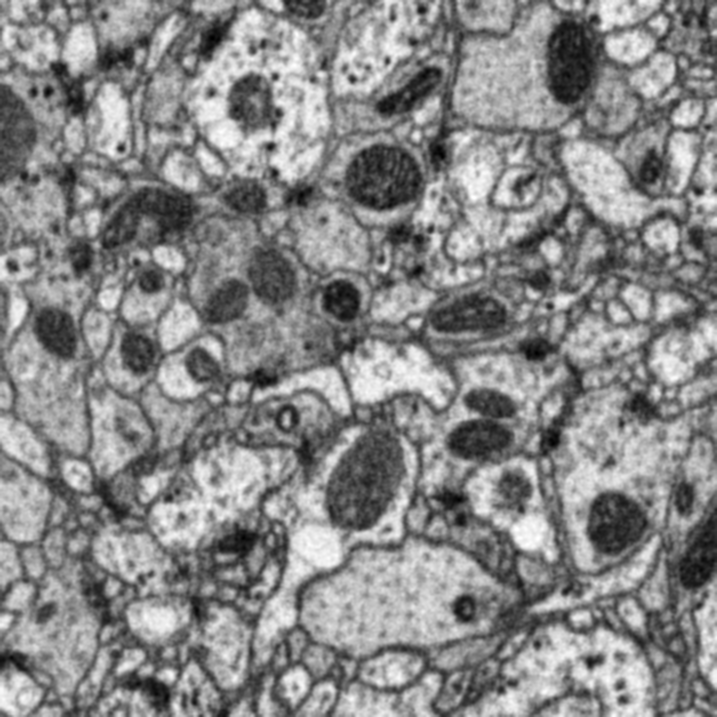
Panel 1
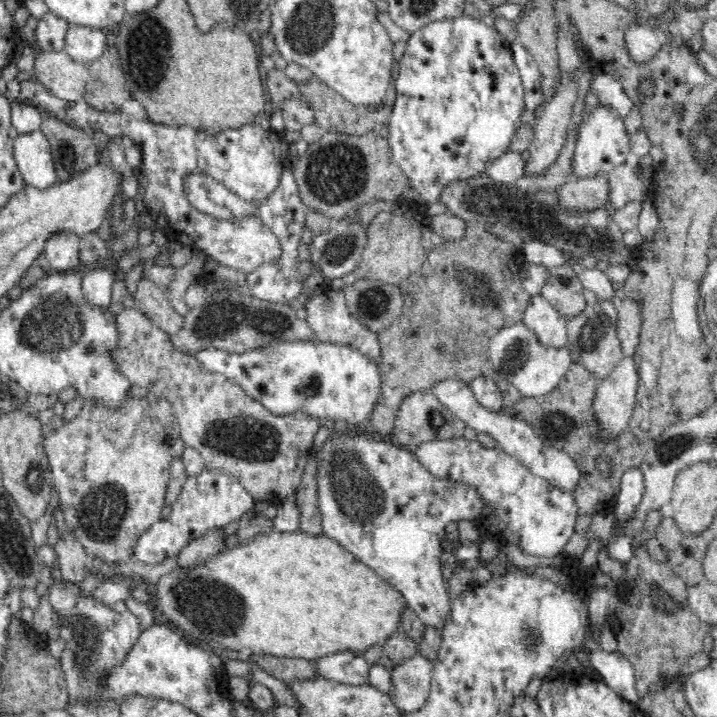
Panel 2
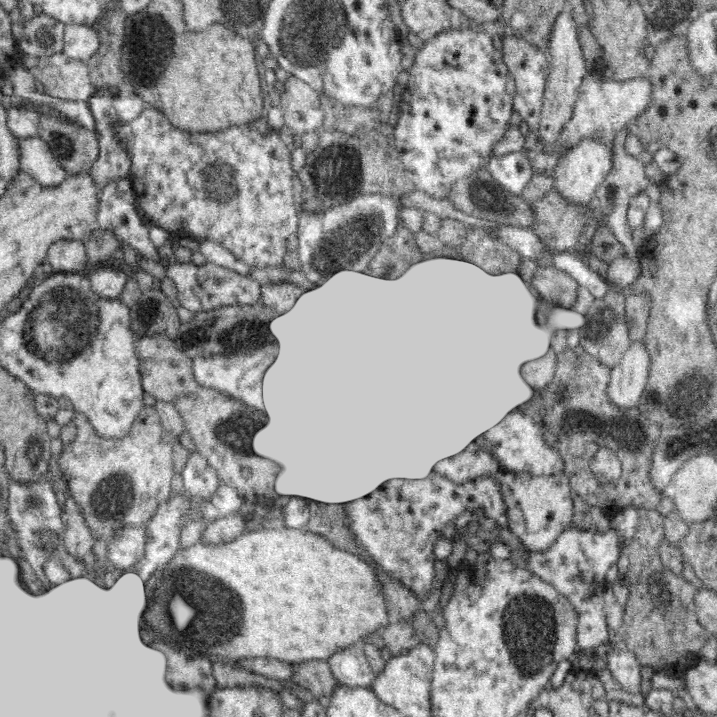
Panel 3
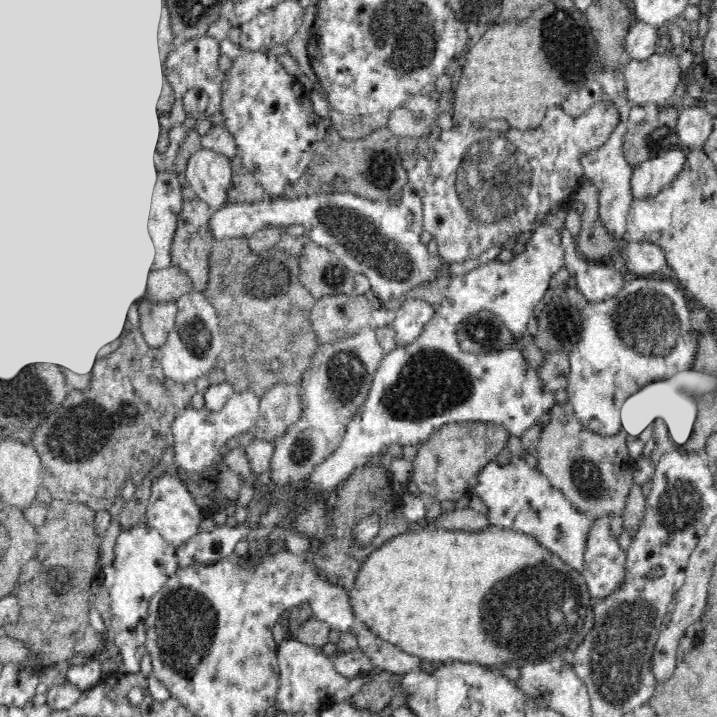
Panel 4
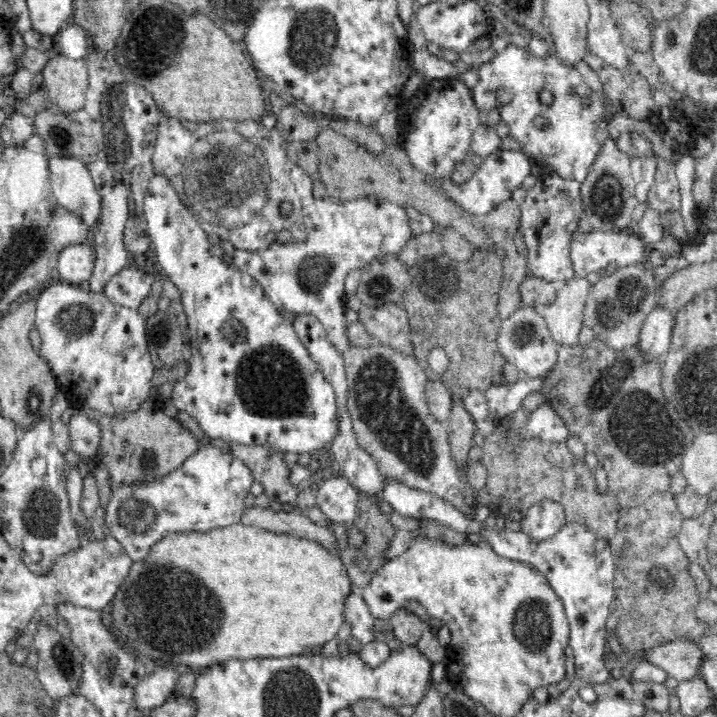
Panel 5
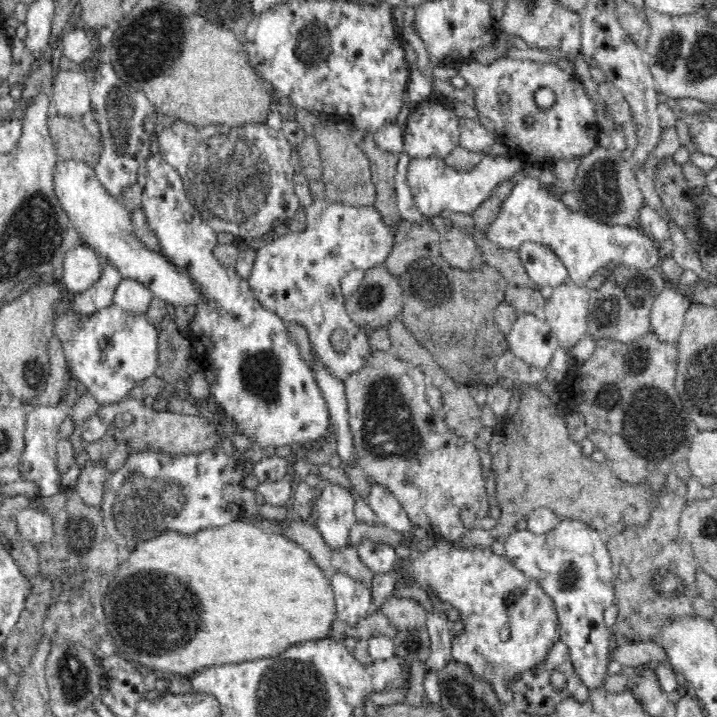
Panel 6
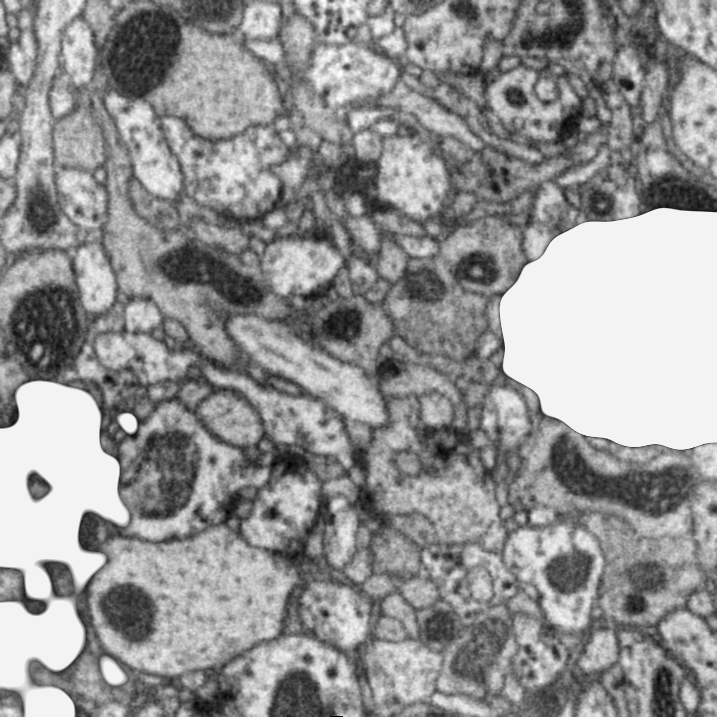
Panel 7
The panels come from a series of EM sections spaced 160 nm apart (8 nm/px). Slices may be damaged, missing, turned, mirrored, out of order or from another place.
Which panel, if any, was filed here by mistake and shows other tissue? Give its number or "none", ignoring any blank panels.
none

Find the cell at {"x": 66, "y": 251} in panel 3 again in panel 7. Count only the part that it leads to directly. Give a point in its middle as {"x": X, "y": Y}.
{"x": 97, "y": 285}

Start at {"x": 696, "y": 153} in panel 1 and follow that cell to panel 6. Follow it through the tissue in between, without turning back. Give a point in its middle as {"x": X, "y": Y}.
{"x": 107, "y": 225}

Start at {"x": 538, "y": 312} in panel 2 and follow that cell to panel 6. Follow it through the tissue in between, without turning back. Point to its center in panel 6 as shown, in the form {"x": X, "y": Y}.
{"x": 567, "y": 311}

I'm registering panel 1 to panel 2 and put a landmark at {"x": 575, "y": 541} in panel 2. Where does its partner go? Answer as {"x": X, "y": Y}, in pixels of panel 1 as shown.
{"x": 141, "y": 541}

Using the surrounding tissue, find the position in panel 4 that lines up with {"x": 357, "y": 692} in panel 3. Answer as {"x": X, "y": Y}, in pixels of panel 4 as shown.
{"x": 359, "y": 692}

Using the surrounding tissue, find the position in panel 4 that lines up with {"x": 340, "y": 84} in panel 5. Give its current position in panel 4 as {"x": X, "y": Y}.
{"x": 376, "y": 84}

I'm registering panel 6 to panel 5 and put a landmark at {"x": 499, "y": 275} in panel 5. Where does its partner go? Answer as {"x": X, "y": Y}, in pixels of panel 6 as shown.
{"x": 499, "y": 275}

